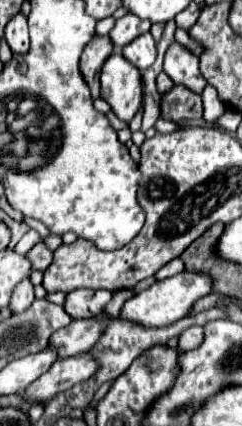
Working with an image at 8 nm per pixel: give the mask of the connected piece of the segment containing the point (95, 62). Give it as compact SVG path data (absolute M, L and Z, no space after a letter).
M95 35L93 41L87 43L87 47L83 49L81 55L81 73L91 89L93 99L99 97L99 73L103 63L107 61L107 57L113 53L113 43L109 41L109 37L103 35Z

